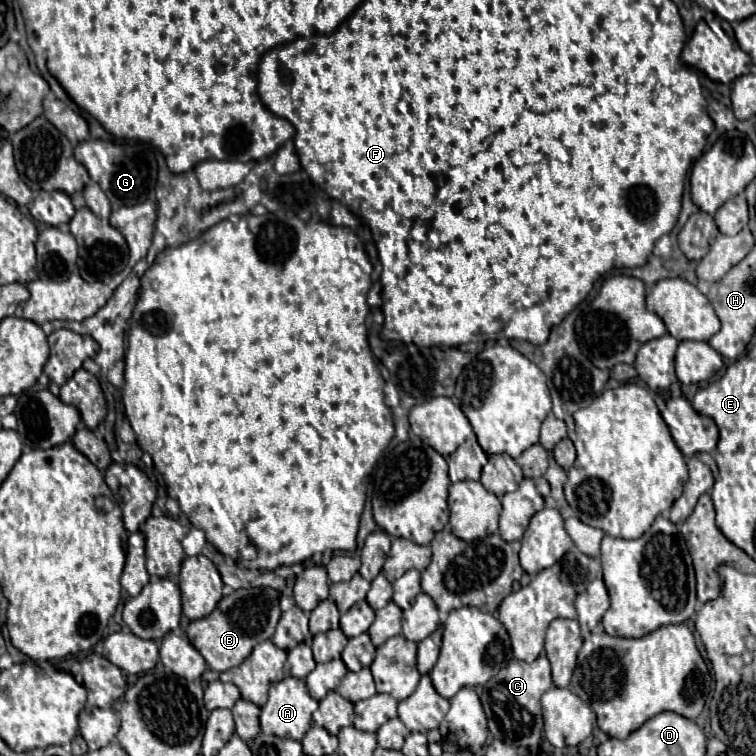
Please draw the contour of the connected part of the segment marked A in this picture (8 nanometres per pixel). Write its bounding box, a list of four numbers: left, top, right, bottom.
[260,677,318,741]

